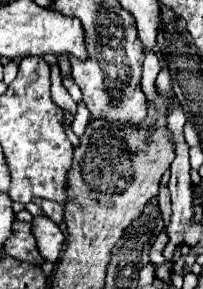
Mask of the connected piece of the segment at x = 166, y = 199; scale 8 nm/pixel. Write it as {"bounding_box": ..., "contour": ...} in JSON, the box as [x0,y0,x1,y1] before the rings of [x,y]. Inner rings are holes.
{"bounding_box":[158,186,170,224],"contour":[[[160,186],[160,192],[158,192],[158,204],[160,204],[160,208],[162,208],[164,222],[168,224],[168,218],[170,218],[170,194],[168,194],[168,188],[166,188],[166,186]]]}

